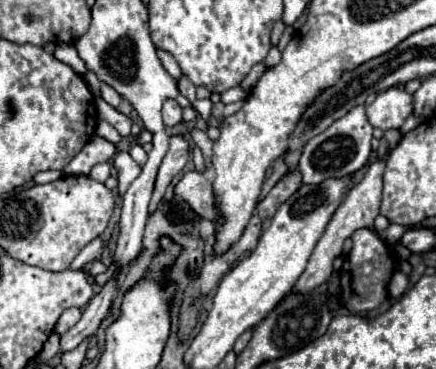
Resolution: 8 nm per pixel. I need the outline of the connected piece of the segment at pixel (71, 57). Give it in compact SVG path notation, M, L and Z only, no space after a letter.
M59 44L57 50L55 50L55 58L61 60L61 62L65 62L65 64L69 64L81 76L87 72L85 62L79 58L79 54L77 54L77 50L75 50L73 44Z

